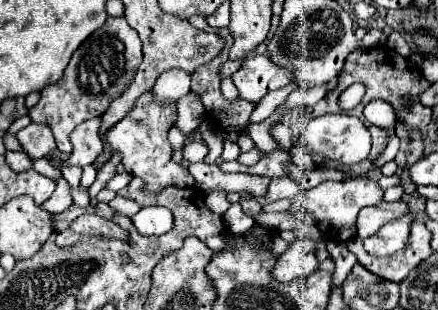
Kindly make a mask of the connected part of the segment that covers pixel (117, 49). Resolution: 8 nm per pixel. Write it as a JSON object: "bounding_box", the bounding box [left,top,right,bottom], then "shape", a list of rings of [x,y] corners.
{"bounding_box":[28,17,142,153],"shape":[[[108,17],[102,33],[98,29],[96,33],[92,33],[92,37],[88,37],[88,41],[84,41],[84,45],[80,45],[80,49],[76,49],[68,67],[64,69],[62,79],[44,87],[40,101],[32,109],[28,109],[30,119],[34,123],[48,125],[56,137],[58,149],[62,153],[70,153],[70,133],[80,123],[106,113],[112,99],[120,97],[120,93],[124,93],[124,89],[134,79],[140,61],[142,43],[138,39],[138,33],[132,31],[130,25],[116,25],[116,17]]]}

